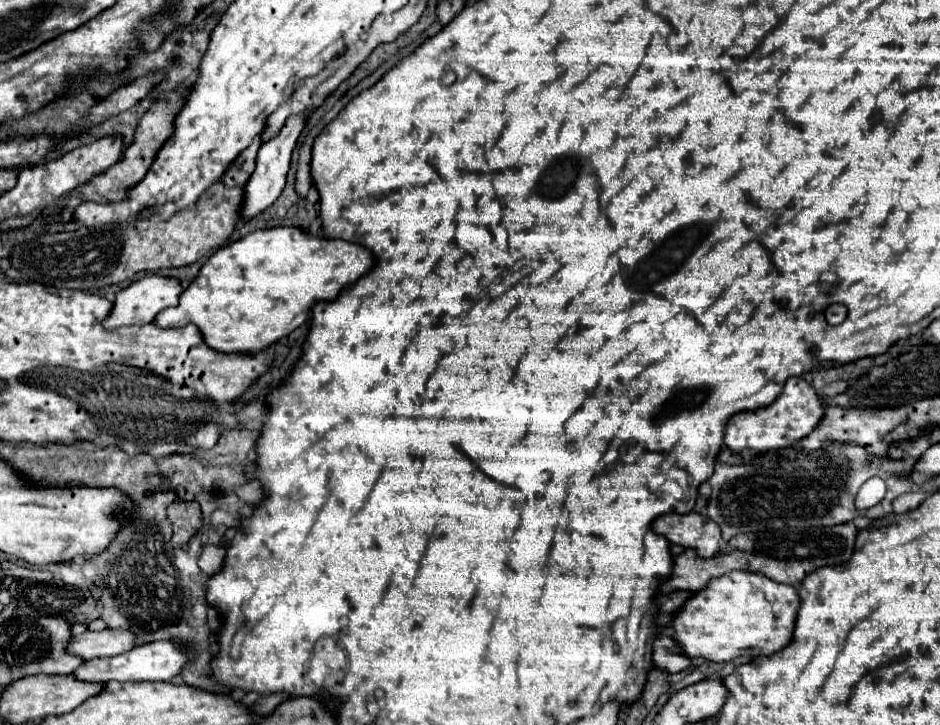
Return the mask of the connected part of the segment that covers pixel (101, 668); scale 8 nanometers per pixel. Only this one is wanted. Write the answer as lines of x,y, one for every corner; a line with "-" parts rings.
152,642
144,646
136,646
124,654
110,656
110,658
94,658
86,660
78,666
72,676
82,682
108,682
108,680
172,680
184,666
186,656
176,648
174,642

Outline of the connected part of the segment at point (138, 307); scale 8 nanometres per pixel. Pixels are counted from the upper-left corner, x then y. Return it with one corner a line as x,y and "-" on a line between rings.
158,274
144,276
116,294
114,306
108,314
108,318
102,320
102,326
104,328
118,328
118,326
132,326
132,324
136,324
136,326
150,324
158,312
178,304
180,292
182,292
182,288
180,288
180,282
176,278
164,278

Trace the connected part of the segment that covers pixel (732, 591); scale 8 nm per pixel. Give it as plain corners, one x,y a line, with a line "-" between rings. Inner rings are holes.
736,570
732,574
724,574
724,578
714,578
704,590
696,592
676,614
672,626
676,630
676,642
690,658
702,656
714,662
728,662
738,656
752,656
752,658
762,654
768,656
788,646
792,640
798,608
800,608
800,598
794,586
774,582
770,578
764,578
764,574

